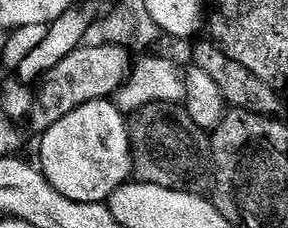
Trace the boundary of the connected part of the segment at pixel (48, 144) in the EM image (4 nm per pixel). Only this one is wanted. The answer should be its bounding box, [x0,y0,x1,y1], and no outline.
[39,100,129,203]

